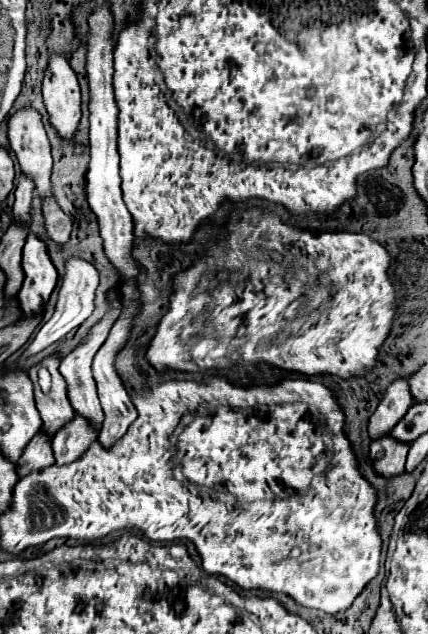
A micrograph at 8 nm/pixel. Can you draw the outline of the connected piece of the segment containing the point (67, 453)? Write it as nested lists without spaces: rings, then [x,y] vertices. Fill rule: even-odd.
[[[75,413],[73,421],[69,421],[69,425],[63,425],[57,437],[53,437],[53,453],[57,465],[65,465],[79,459],[85,453],[85,449],[93,441],[97,441],[97,437],[99,429],[93,429],[93,423],[85,421],[85,417]]]

